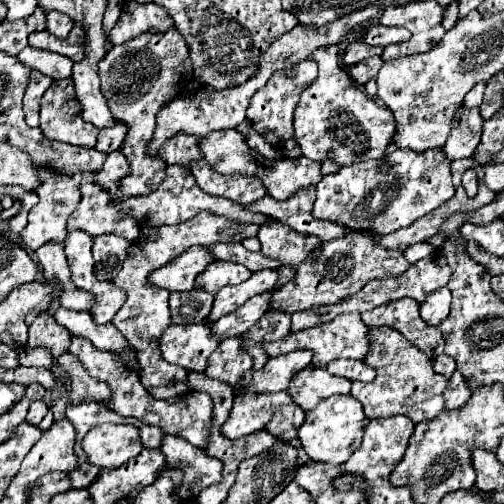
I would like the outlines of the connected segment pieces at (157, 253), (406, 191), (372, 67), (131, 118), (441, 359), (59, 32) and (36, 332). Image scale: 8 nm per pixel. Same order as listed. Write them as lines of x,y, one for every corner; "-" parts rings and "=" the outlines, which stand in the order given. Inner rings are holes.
200,212
194,218
176,224
176,226
158,226
158,228
142,228
138,240
128,248
128,258
124,260
122,270
114,278
114,284
126,292
126,302
114,316
112,324
124,334
124,338
130,342
132,348
136,348
138,362
142,368
140,382
144,388
156,398
156,400
176,400
184,394
188,394
186,376
188,372
182,366
174,366
166,360
162,360
162,352
158,352
158,338
162,338
162,332
170,326
170,310
168,310
168,290
150,286
146,282
148,274
164,264
168,264
172,258
186,252
190,246
202,244
216,244
216,242
240,242
244,238
258,236
256,224
234,224
232,220
214,216
210,212
=
430,148
424,152
394,150
382,160
366,160
342,166
338,172
324,176
316,184
316,202
312,214
318,220
334,220
352,230
390,234
432,212
450,200
452,194
454,184
450,176
450,160
446,160
440,148
-
382,164
390,164
390,172
382,172
=
374,56
374,58
368,58
366,62
358,62
358,64
352,64
348,68
348,74
350,78
358,84
358,86
364,86
370,78
374,78
378,74
382,66
382,58
380,56
=
176,28
164,34
142,34
134,40
128,40
126,44
114,46
98,66
102,94
108,98
108,108
112,116
128,124
128,136
124,140
126,144
122,146
122,154
130,162
130,176
122,178
122,196
150,194
162,182
166,164
158,156
146,156
146,144
154,132
158,110
170,98
176,98
192,76
188,46
=
440,354
438,358
434,358
434,370
438,374
444,374
446,378
450,378
454,374
454,370
456,370
456,364
454,364
454,360
450,360
450,356
=
50,12
46,16
46,30
58,38
66,38
72,28
74,28
74,22
62,12
=
42,312
34,318
34,322
28,328
26,346
48,348
52,358
58,358
60,354
68,352
68,348
70,348
70,332
66,328
58,326
48,312

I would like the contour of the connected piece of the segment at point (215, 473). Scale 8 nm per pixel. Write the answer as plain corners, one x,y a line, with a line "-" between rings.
164,434
160,450
164,452
168,466
194,472
192,482
186,488
188,498
196,498
202,488
218,484
218,480
222,480
222,462
208,456
204,450
186,444
186,440
178,440
178,436

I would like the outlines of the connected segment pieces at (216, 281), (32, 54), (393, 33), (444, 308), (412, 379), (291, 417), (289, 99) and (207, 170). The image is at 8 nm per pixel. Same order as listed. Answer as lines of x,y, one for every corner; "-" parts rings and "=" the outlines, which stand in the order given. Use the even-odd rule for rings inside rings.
214,260
214,264
210,264
210,268
206,268
206,272
202,272
202,276
198,276
198,280
194,282
194,288
216,294
222,286
240,284
240,282
248,280
250,276
252,276
252,272
244,264
=
26,46
20,54
18,54
20,62
30,66
32,70
38,70
54,80
62,80
68,78
72,74
72,66
74,62
62,54
56,52
48,52
48,50
38,50
32,46
=
374,24
366,28
366,32
362,34
362,40
372,46
388,46
388,44
410,40
410,32
404,28
390,28
390,26
=
440,288
428,294
428,298
420,306
422,320
432,326
438,326
448,316
448,312
450,312
450,290
448,288
=
371,328
369,330
370,356
366,356
366,364
374,366
376,378
370,384
352,384
352,396
364,406
366,416
372,418
388,418
394,414
404,414
416,424
422,420
432,420
440,412
444,412
442,392
446,390
448,380
438,376
432,370
430,358
416,348
400,332
392,328
-
392,352
392,362
390,362
=
288,404
284,408
278,408
278,412
266,424
266,430
270,434
290,442
296,438
296,432
302,422
304,422
304,410
298,408
298,404
=
312,59
302,60
293,67
290,76
283,71
274,72
274,76
266,82
266,86
262,86
250,100
250,106
246,110
246,118
254,124
254,130
258,134
264,136
264,140
268,144
272,144
274,148
282,148
282,144
286,140
292,138
294,134
294,108
300,100
301,93
311,84
318,75
318,67
=
204,159
192,163
192,174
204,192
208,192
212,196
222,196
222,198
234,200
244,206
266,196
262,182
256,180
254,176
216,174

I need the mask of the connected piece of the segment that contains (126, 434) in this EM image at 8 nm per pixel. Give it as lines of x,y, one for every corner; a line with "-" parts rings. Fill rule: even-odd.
102,424
82,438
82,450
98,468
118,468
140,454
140,430
124,424

